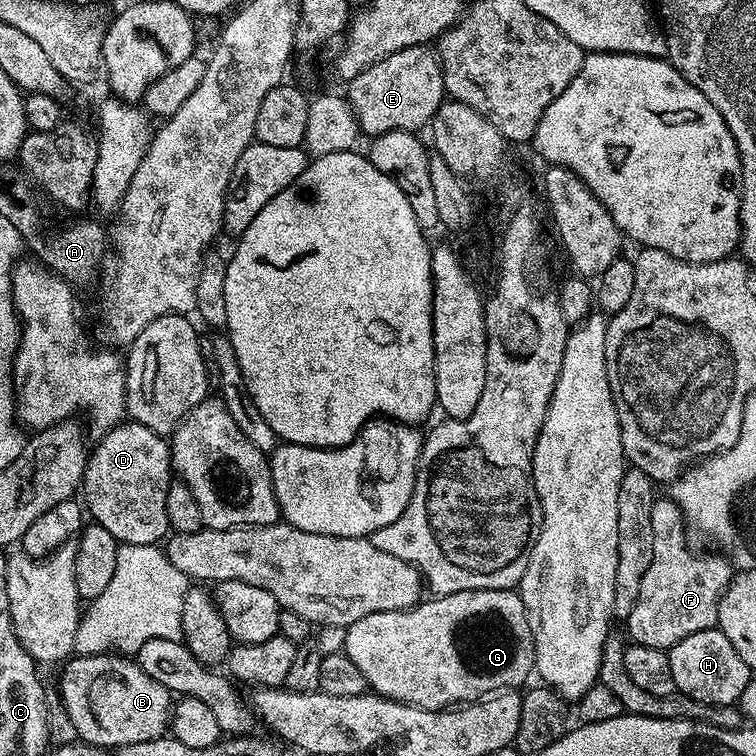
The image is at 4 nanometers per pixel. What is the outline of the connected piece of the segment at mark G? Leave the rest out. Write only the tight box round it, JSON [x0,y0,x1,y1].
[342,588,536,710]

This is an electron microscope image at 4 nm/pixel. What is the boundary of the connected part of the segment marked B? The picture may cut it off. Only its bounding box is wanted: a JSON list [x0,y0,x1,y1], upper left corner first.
[60,653,172,750]

